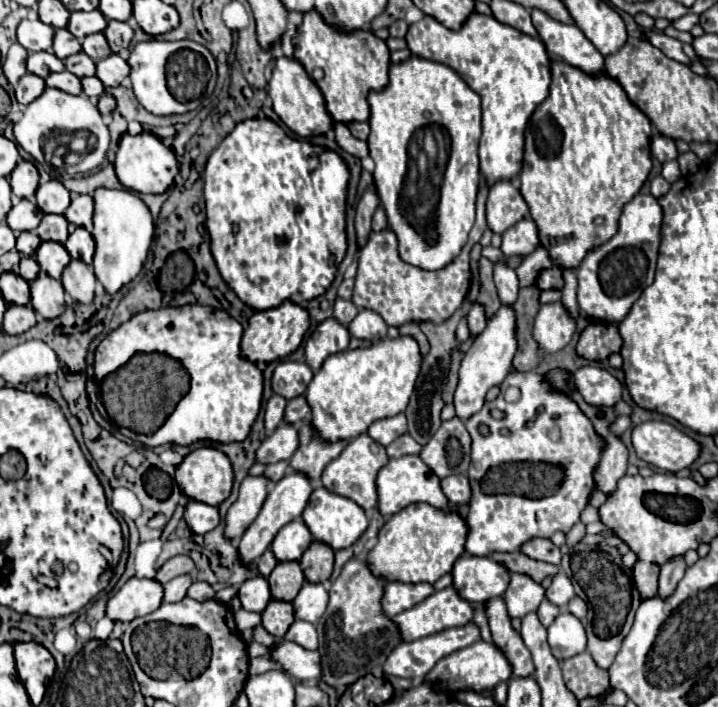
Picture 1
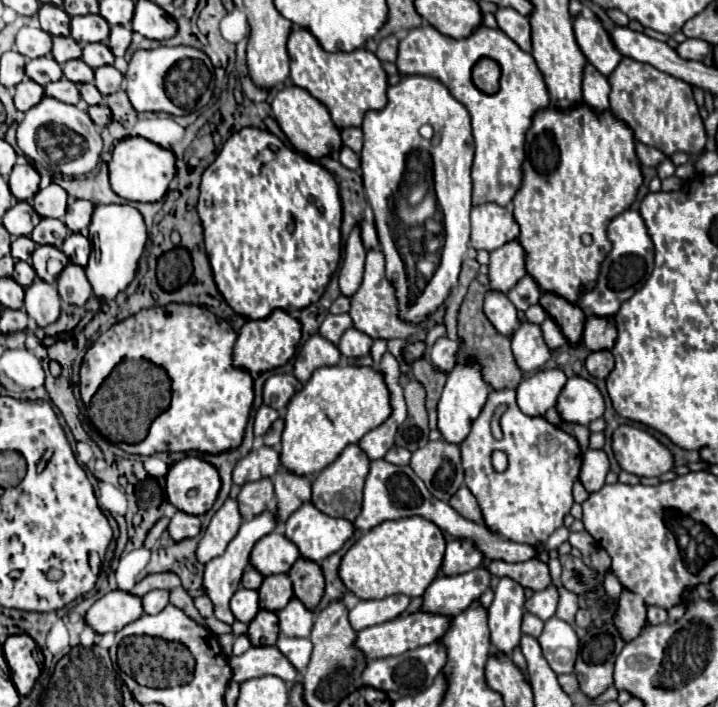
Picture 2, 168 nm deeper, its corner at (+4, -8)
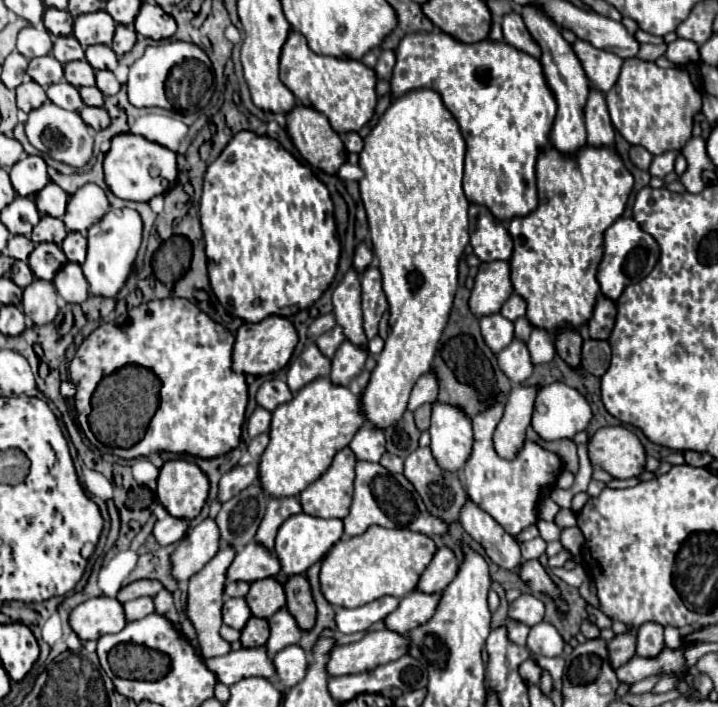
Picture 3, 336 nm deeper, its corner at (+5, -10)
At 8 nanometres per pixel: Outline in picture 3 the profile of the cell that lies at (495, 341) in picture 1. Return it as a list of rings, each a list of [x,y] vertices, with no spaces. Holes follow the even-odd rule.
[[[433,404],[431,416],[431,452],[445,472],[461,472],[471,456],[473,432],[471,420],[457,406]]]

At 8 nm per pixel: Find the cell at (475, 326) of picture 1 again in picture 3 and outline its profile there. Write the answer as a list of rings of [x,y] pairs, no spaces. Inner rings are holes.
[[[431,372],[423,374],[423,376],[419,378],[419,382],[415,384],[415,388],[411,390],[407,408],[409,408],[409,410],[417,410],[421,404],[433,402],[433,400],[435,400],[435,394],[437,394],[437,384],[439,384],[439,382],[435,382],[435,376],[433,376]]]

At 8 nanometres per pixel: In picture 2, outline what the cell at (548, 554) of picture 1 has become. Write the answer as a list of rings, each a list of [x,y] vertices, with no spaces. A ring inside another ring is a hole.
[[[372,460],[370,472],[368,472],[366,484],[364,484],[362,512],[354,520],[354,526],[364,532],[364,530],[372,530],[374,526],[378,526],[386,520],[398,520],[398,518],[408,518],[408,516],[422,516],[422,518],[434,522],[438,528],[442,528],[444,532],[448,532],[456,538],[476,540],[476,544],[480,544],[480,550],[484,552],[484,556],[490,558],[490,560],[526,562],[526,560],[538,558],[540,562],[548,562],[548,552],[546,550],[538,552],[530,544],[518,544],[518,542],[512,542],[512,540],[504,540],[502,536],[492,536],[492,532],[488,532],[482,524],[476,524],[476,522],[470,522],[466,518],[462,518],[448,502],[436,500],[410,466],[396,466],[396,464],[390,464],[386,460]]]

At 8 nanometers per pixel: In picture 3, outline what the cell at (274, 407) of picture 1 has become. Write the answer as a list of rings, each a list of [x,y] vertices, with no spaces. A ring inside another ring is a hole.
[[[257,406],[257,408],[255,408],[255,412],[251,414],[249,422],[247,422],[249,436],[251,436],[251,438],[255,438],[255,436],[259,436],[259,434],[267,432],[267,430],[269,430],[269,426],[271,426],[271,412],[269,412],[269,410],[265,410],[265,408],[261,408],[261,406]]]

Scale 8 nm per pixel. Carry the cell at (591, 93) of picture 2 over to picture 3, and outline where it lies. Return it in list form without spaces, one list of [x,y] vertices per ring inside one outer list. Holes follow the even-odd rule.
[[[591,86],[591,94],[585,106],[585,124],[587,124],[587,146],[601,148],[601,146],[613,146],[615,130],[609,120],[607,104],[603,94]]]

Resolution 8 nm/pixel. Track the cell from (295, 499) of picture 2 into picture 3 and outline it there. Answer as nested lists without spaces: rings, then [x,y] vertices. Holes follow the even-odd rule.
[[[269,498],[267,512],[265,512],[265,516],[263,516],[261,524],[259,524],[257,534],[255,534],[255,542],[271,552],[279,526],[289,516],[299,514],[299,512],[301,512],[301,506],[299,506],[297,498]]]

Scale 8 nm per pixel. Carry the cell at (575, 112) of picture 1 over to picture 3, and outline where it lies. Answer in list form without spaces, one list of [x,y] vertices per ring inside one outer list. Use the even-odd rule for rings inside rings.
[[[585,146],[575,154],[559,154],[555,148],[539,154],[537,160],[537,190],[539,206],[529,216],[513,218],[509,222],[509,236],[513,240],[511,286],[517,296],[527,304],[525,318],[533,328],[545,332],[559,332],[565,328],[579,330],[593,314],[597,294],[601,292],[597,282],[597,268],[603,258],[603,234],[623,214],[625,202],[633,188],[633,176],[623,166],[623,160],[613,148]]]

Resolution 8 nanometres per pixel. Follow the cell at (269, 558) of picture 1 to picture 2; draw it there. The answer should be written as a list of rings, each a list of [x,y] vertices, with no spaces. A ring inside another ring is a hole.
[[[248,566],[248,568],[244,570],[244,580],[242,580],[242,586],[258,590],[258,588],[260,588],[260,584],[262,584],[262,580],[264,580],[264,576],[262,576],[262,574],[260,574],[254,566]]]

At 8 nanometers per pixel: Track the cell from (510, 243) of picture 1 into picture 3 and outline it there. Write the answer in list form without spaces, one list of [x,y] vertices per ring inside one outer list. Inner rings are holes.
[[[485,262],[479,266],[475,286],[471,290],[469,308],[475,318],[499,312],[499,306],[513,294],[507,262]]]

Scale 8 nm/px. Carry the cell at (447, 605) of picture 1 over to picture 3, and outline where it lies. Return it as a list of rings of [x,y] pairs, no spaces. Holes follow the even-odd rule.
[[[389,630],[369,632],[355,644],[337,646],[327,662],[327,674],[347,676],[373,670],[381,664],[393,662],[407,654],[407,638],[391,634]]]

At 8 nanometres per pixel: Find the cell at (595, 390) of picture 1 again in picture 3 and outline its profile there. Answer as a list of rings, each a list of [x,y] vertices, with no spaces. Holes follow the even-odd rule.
[[[553,382],[553,384],[537,390],[531,426],[543,440],[551,442],[551,440],[561,440],[561,438],[573,438],[577,432],[587,428],[591,416],[593,414],[591,414],[591,408],[589,408],[587,400],[577,390],[569,388],[563,382]]]

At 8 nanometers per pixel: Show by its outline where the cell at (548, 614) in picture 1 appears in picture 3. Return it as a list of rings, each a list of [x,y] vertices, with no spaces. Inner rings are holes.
[[[507,620],[505,626],[507,626],[507,638],[509,638],[513,644],[517,644],[517,646],[525,646],[529,628],[523,626],[521,622],[511,622],[511,620]]]

